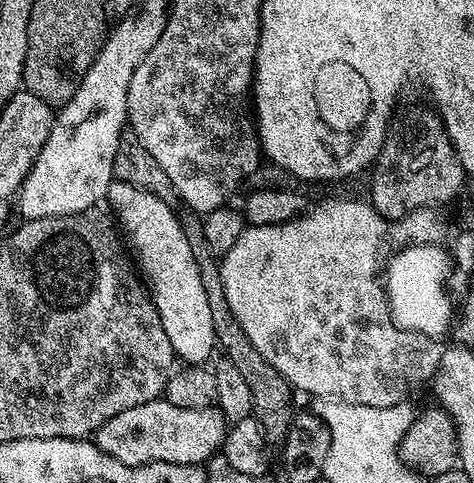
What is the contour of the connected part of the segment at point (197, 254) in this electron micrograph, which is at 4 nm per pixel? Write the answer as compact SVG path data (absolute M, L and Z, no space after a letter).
M184 212L179 215L180 227L188 233L190 248L194 252L194 264L198 264L198 276L202 276L202 288L206 291L206 300L210 303L210 316L214 319L214 332L216 333L217 347L225 358L230 359L236 368L242 372L242 377L249 385L252 393L251 417L262 426L265 432L276 430L277 439L282 440L288 435L288 429L294 417L292 410L292 397L294 391L288 385L287 380L257 352L254 344L242 332L238 320L234 320L234 314L226 304L226 294L222 288L220 268L217 259L213 258L207 250L206 240L203 239L203 224L201 215L195 212Z

